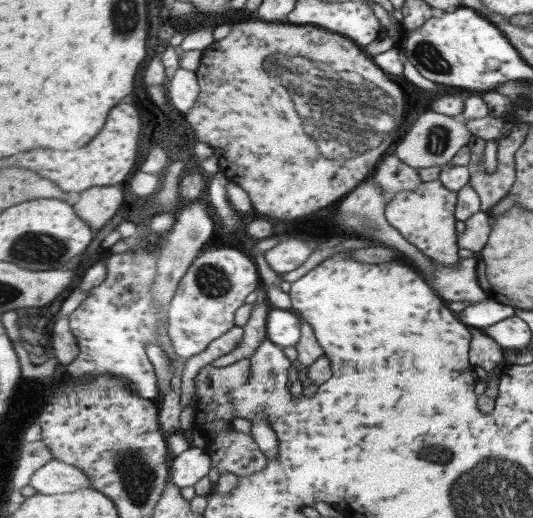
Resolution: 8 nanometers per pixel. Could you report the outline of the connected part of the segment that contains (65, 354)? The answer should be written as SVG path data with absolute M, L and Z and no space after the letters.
M70 315L61 316L53 322L51 348L58 363L68 366L80 354L80 347L70 326Z

